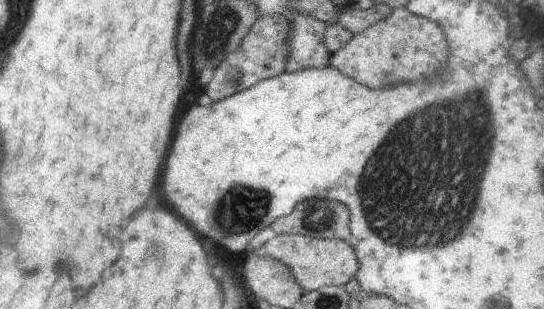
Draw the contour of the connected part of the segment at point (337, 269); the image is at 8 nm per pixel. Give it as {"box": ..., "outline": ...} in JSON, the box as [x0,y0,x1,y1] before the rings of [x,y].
{"box":[255,234,358,292],"outline":[[[276,234],[255,250],[255,253],[274,260],[282,261],[294,275],[302,291],[310,292],[323,286],[345,287],[358,270],[358,259],[354,247],[340,239],[325,239],[299,234]]]}

